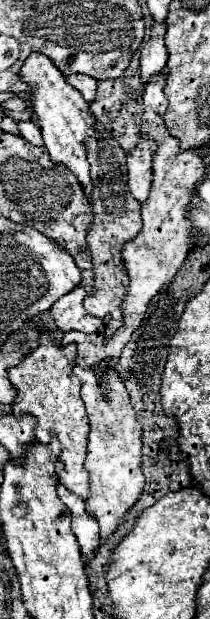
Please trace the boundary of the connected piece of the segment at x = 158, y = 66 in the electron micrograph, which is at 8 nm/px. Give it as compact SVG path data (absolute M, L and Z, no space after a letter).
M154 24L150 30L150 40L144 44L140 52L140 78L144 80L144 84L152 76L160 74L166 66L168 50L164 46L164 32L166 32L166 24Z

